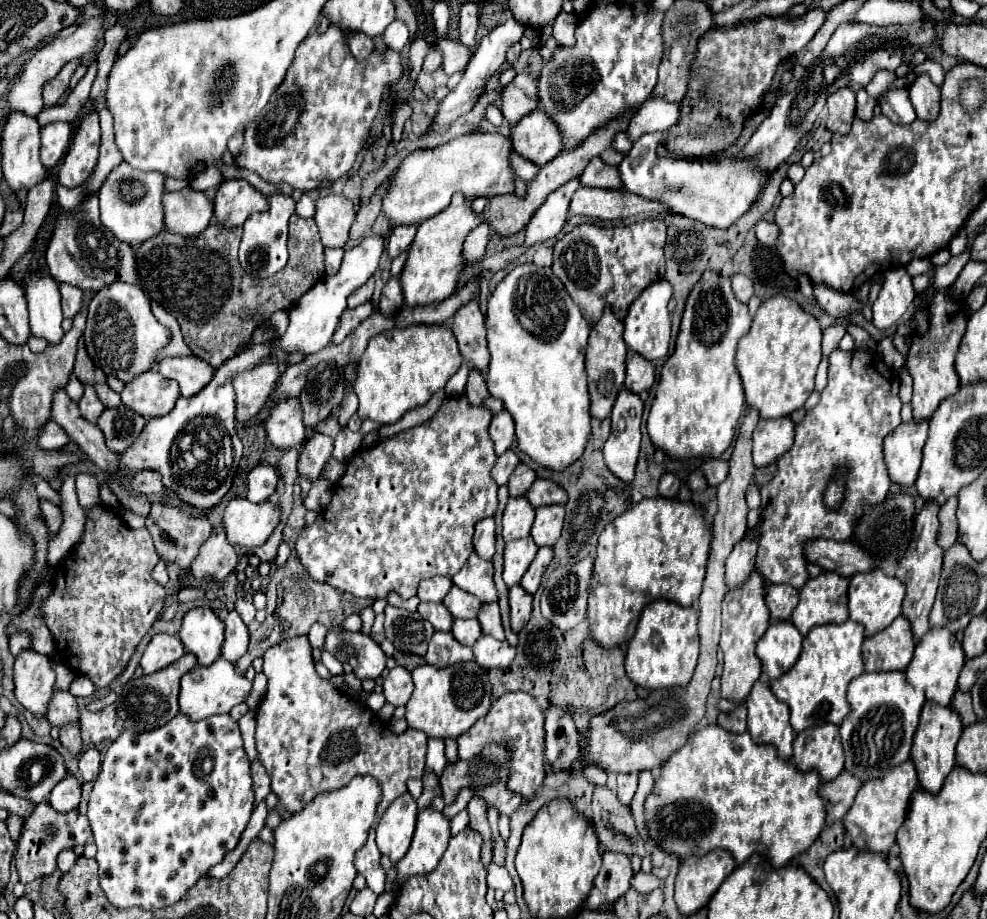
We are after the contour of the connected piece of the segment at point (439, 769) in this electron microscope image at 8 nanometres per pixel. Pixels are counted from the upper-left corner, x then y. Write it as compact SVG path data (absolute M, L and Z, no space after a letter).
M428 738L428 754L426 754L426 772L440 776L448 766L444 756L444 738Z

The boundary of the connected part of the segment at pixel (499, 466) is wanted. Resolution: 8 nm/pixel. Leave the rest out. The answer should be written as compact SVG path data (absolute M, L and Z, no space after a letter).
M512 450L504 452L504 456L498 456L498 460L496 460L494 468L492 468L492 478L494 478L494 482L496 482L498 486L506 484L508 478L510 478L510 474L512 474L512 470L514 470L518 464L520 464L520 458L518 458Z

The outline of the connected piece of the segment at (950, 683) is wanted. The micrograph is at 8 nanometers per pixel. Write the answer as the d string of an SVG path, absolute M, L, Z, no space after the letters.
M932 628L914 650L914 658L906 668L906 680L910 686L924 690L926 698L940 704L950 706L950 700L956 692L956 682L960 676L960 670L964 666L966 658L962 652L962 644L956 640L956 636L946 628Z

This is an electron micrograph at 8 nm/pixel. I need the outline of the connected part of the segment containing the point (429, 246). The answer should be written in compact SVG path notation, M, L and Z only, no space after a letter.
M460 192L452 196L448 208L444 208L436 218L428 218L418 226L416 238L408 250L408 260L400 276L404 290L404 300L408 306L430 304L450 296L460 280L464 268L464 240L476 226L482 224L482 218L472 210L470 200Z

